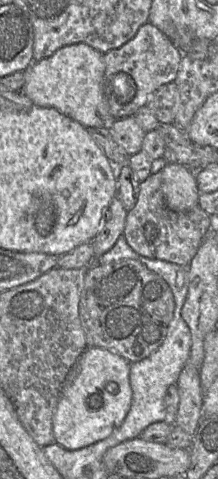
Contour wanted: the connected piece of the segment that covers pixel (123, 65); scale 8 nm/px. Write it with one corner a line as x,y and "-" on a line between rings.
149,21
140,26
135,36
119,48
103,53
105,62
104,93
111,115
121,119
146,105
150,95
177,76
183,53

